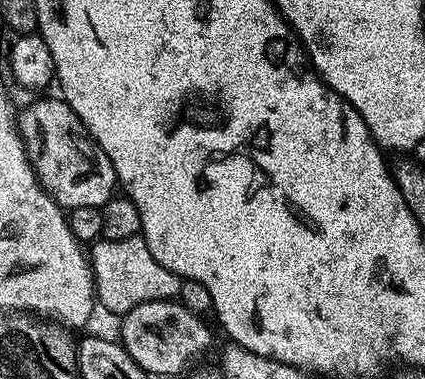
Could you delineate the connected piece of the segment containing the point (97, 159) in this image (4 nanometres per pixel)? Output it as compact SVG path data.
M59 96L56 97L44 97L41 101L32 101L24 110L19 110L18 128L20 130L20 139L24 143L24 150L28 152L28 162L32 164L32 170L35 171L36 178L40 181L40 186L56 200L56 204L59 205L61 209L65 211L69 209L77 209L80 205L82 207L101 207L105 205L110 198L112 198L118 189L116 172L112 166L112 161L106 155L106 151L102 151L102 147L98 147L98 143L92 136L90 136L88 129L80 121L80 116L78 116L76 112L69 107L68 102L61 99Z

